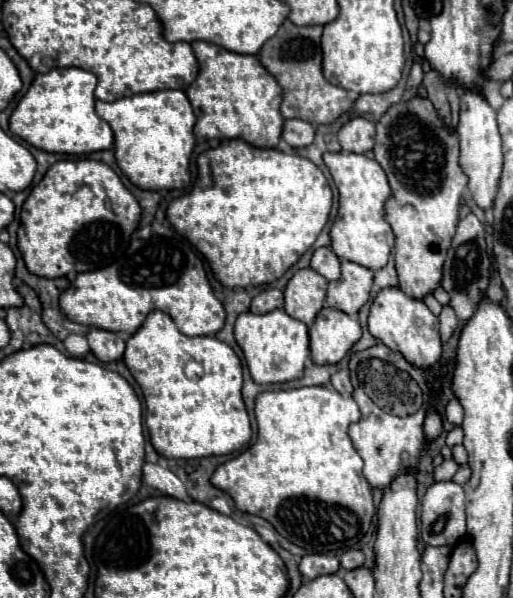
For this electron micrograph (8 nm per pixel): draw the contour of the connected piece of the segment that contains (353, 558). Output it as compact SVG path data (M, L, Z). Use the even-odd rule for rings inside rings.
M349 549L349 551L345 551L345 553L341 555L341 569L345 569L345 571L357 569L357 567L363 565L363 561L365 561L365 555L363 555L361 551Z

